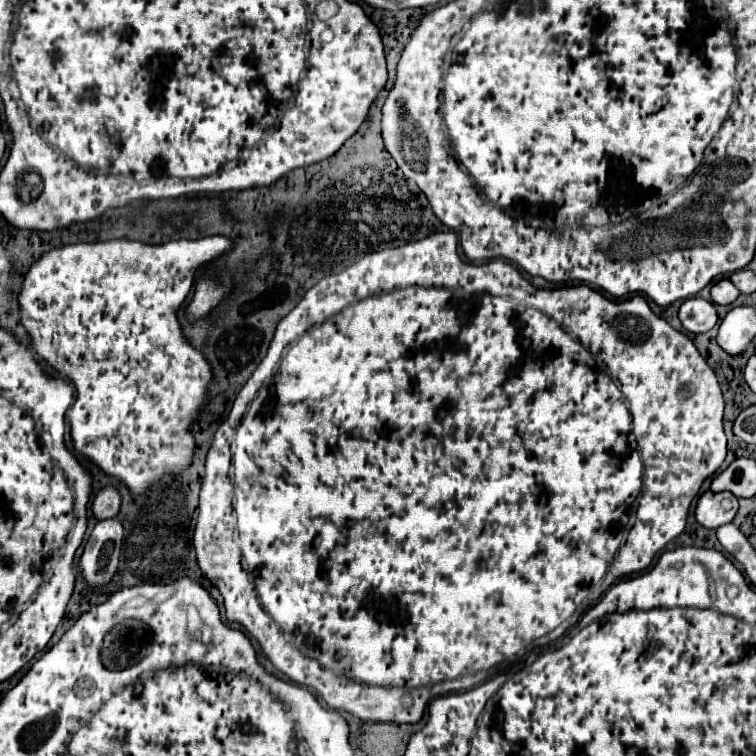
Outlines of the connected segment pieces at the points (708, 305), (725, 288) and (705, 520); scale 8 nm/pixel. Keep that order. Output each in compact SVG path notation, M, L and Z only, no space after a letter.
M688 298L680 306L680 322L688 332L708 332L718 322L718 314L712 302L704 298Z
M720 278L714 286L712 286L712 290L710 290L710 294L712 294L712 300L716 302L716 304L732 304L738 296L740 296L740 292L738 292L738 288L728 280L728 278Z
M704 492L698 498L696 506L696 522L704 528L718 528L722 524L732 522L734 514L738 510L738 500L730 492Z

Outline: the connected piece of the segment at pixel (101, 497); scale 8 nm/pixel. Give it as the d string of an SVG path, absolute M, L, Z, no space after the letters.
M106 486L102 488L94 502L92 502L92 512L96 514L98 520L104 520L104 518L112 518L118 514L120 510L120 502L122 502L122 496L120 492L114 488L114 486Z

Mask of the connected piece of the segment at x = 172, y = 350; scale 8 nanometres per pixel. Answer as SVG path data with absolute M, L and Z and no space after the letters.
M206 236L202 240L174 240L174 242L166 242L160 246L150 246L150 244L132 242L132 240L108 240L108 242L94 242L94 244L80 242L80 244L70 244L70 246L44 254L40 260L36 260L32 264L32 268L24 280L24 286L20 292L22 324L24 324L26 332L32 336L32 340L38 342L38 356L42 360L46 360L50 366L54 366L62 376L70 378L76 386L78 396L70 410L70 430L72 430L70 434L74 440L74 448L80 454L94 460L94 464L98 464L106 474L112 474L112 476L120 478L122 482L126 482L126 486L130 488L130 492L134 496L144 494L150 488L150 484L160 480L162 474L176 476L190 466L194 438L190 436L188 428L196 420L198 410L208 402L206 386L212 380L212 368L208 366L204 356L196 348L188 346L188 342L184 340L180 324L176 320L176 310L186 300L186 296L194 284L194 274L200 270L200 266L204 266L206 262L212 262L220 254L228 252L230 246L232 246L232 240L228 240L224 236Z

